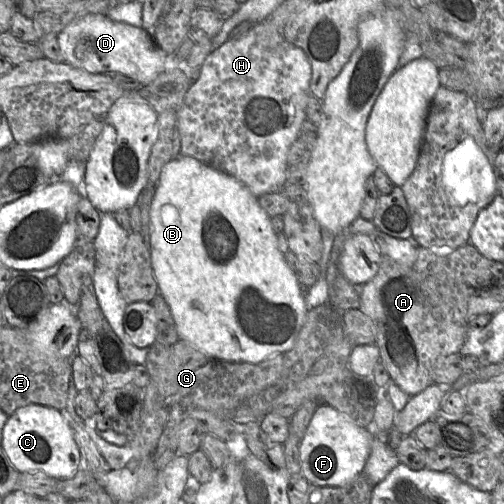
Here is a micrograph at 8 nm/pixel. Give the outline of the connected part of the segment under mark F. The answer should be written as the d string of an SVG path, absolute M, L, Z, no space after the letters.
M320 403L299 444L303 477L311 486L348 485L363 473L374 439L367 427L357 425L347 415L325 403Z

